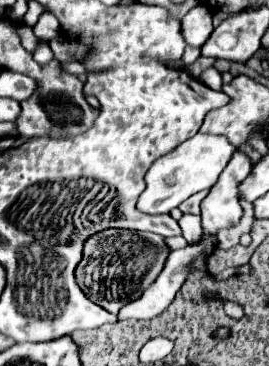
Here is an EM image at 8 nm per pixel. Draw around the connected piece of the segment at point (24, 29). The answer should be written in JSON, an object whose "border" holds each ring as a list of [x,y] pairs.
{"border":[[[24,24],[24,26],[20,26],[20,30],[18,30],[18,32],[20,32],[20,38],[22,38],[22,42],[26,44],[26,50],[28,50],[28,52],[34,52],[34,50],[32,50],[32,46],[36,46],[36,42],[38,42],[38,38],[34,36],[34,32],[32,32],[32,28]]]}

